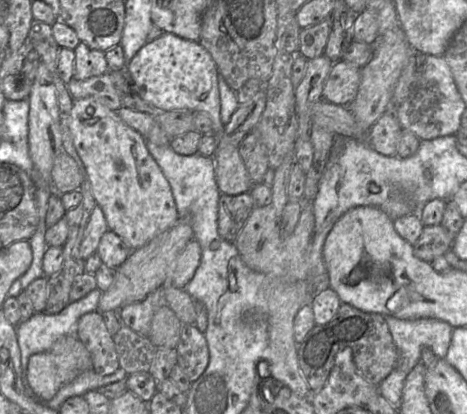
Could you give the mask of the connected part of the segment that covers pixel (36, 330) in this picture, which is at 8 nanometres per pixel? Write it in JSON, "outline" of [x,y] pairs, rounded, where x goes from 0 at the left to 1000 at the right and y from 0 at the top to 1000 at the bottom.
{"outline":[[[206,696],[178,720],[150,729],[126,756],[101,758],[96,754],[75,754],[64,768],[45,773],[34,787],[36,824],[45,855],[47,918],[58,935],[58,884],[62,865],[77,853],[103,845],[118,824],[137,812],[163,812],[169,768],[191,754],[206,751],[216,717],[216,703]]]}

